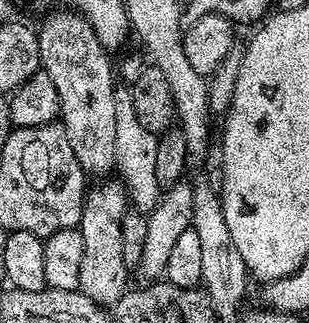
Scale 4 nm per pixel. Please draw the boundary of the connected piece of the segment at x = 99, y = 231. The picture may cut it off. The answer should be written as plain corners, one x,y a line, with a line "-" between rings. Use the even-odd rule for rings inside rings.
102,179
99,185
91,184
89,186
86,200
82,203
82,223
81,231
84,239
84,256
80,262
80,283
77,289
84,295
88,295
88,299
92,299
92,303
100,306
114,305
128,291
126,285
126,276
128,270
124,263
124,250
120,244
120,223
124,215
128,212
128,198
126,196
126,186
121,180
106,181
110,179

